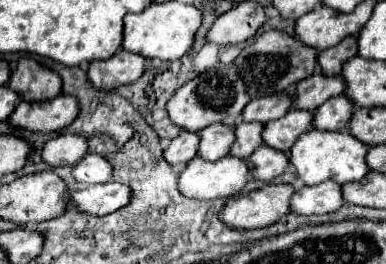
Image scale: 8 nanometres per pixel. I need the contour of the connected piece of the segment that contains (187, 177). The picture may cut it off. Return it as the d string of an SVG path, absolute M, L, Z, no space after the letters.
M194 157L178 177L178 191L190 199L234 197L248 183L250 171L244 159L222 157L214 163Z

